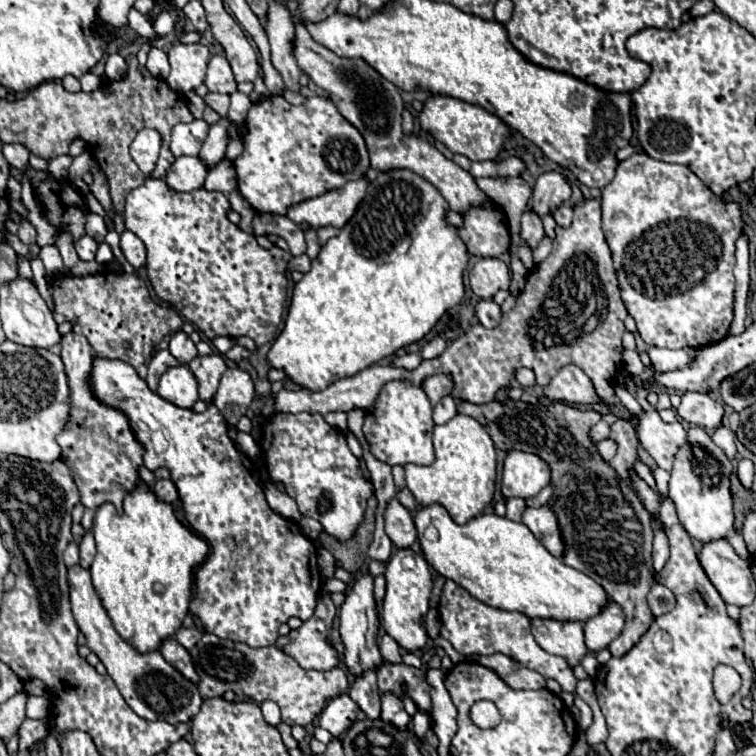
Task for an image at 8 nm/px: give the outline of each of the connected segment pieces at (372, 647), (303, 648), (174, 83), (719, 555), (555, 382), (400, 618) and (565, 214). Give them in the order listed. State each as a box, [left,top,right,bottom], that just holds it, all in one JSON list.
[[339,571,381,675],[277,591,339,671],[165,43,209,93],[697,537,755,607],[543,365,603,405],[381,549,433,653],[553,205,573,227]]

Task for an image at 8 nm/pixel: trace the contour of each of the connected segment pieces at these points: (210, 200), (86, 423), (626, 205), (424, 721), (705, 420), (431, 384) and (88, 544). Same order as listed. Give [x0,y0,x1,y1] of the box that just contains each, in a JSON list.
[[125,129,291,345],[57,331,143,513],[601,153,743,349],[412,709,430,741],[677,393,725,429],[423,375,453,405],[79,531,95,567]]

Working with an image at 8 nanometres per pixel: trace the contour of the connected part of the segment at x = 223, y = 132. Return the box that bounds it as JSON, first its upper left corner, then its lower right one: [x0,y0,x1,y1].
[199,117,231,165]

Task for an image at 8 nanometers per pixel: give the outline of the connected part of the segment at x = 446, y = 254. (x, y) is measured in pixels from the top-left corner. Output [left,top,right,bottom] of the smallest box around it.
[267,169,469,391]

